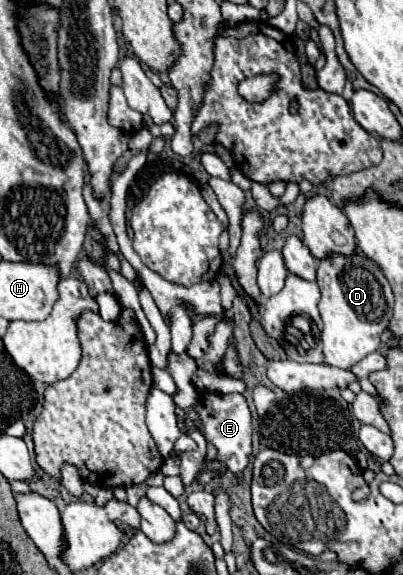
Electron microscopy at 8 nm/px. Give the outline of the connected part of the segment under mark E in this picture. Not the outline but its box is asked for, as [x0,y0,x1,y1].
[196,393,252,475]

